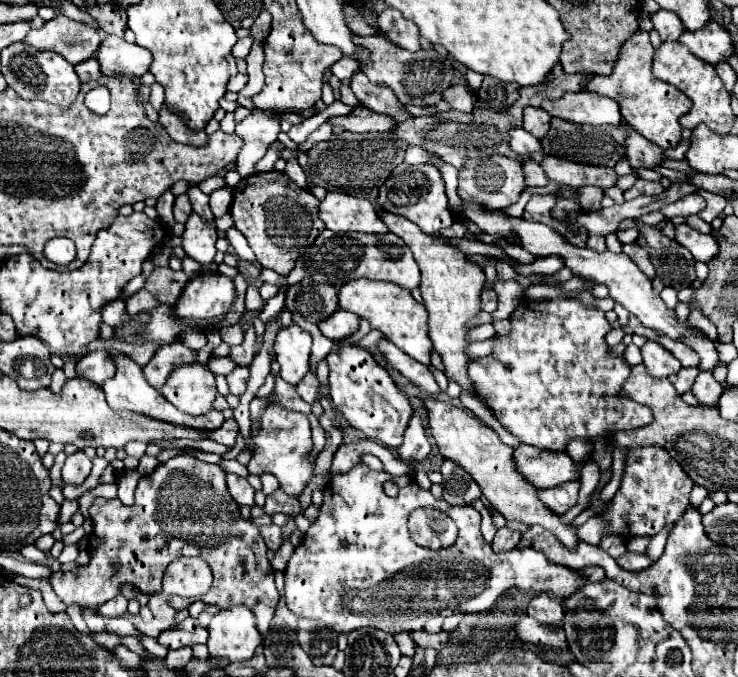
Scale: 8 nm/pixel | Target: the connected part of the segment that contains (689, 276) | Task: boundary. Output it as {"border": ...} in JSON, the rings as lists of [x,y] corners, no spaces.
{"border":[[[633,219],[623,221],[619,227],[621,229],[629,229],[629,227],[639,229],[637,245],[641,245],[649,251],[651,263],[655,265],[657,275],[663,277],[665,281],[671,281],[671,285],[667,285],[667,287],[675,287],[679,291],[679,289],[691,287],[691,283],[697,279],[695,259],[691,257],[691,253],[687,249],[683,249],[683,245],[679,245],[677,241],[671,241],[669,237],[665,237],[657,227],[649,227],[649,225],[637,223]]]}

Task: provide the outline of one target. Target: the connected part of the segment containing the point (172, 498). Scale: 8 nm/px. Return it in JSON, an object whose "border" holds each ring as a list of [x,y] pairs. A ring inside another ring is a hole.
{"border":[[[177,455],[139,481],[135,489],[135,503],[131,507],[123,505],[119,499],[109,501],[103,497],[95,497],[93,505],[89,507],[89,517],[93,521],[93,533],[89,537],[89,567],[77,569],[75,573],[57,571],[49,579],[55,593],[65,605],[79,605],[81,611],[89,609],[91,613],[97,613],[97,607],[119,595],[121,585],[125,583],[137,587],[141,593],[147,595],[159,593],[163,573],[171,561],[175,561],[177,557],[203,555],[207,557],[207,563],[213,571],[213,585],[205,595],[197,599],[201,599],[203,603],[217,605],[221,609],[227,609],[229,605],[237,603],[247,605],[255,613],[255,621],[263,637],[269,633],[269,623],[279,603],[279,593],[273,581],[273,567],[267,559],[267,547],[263,545],[257,527],[251,525],[251,521],[243,521],[239,517],[239,507],[235,505],[235,501],[231,501],[231,495],[227,493],[225,471],[219,465],[203,463],[191,455]],[[111,559],[119,559],[121,567],[111,569]]]}

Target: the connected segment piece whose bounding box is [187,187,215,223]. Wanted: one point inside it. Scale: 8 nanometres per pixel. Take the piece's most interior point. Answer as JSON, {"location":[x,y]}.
{"location":[200,201]}

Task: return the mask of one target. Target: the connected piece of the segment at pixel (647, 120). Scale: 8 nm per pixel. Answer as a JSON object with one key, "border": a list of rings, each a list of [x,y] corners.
{"border":[[[639,29],[635,37],[631,37],[631,41],[623,45],[623,53],[615,63],[613,73],[595,75],[591,85],[587,85],[587,91],[619,101],[621,115],[627,125],[631,125],[637,133],[641,133],[645,139],[659,145],[661,149],[669,149],[669,147],[677,147],[681,141],[683,127],[679,123],[679,117],[691,109],[691,99],[683,95],[677,87],[653,77],[651,73],[653,53],[655,53],[655,47],[649,41],[649,33]]]}

